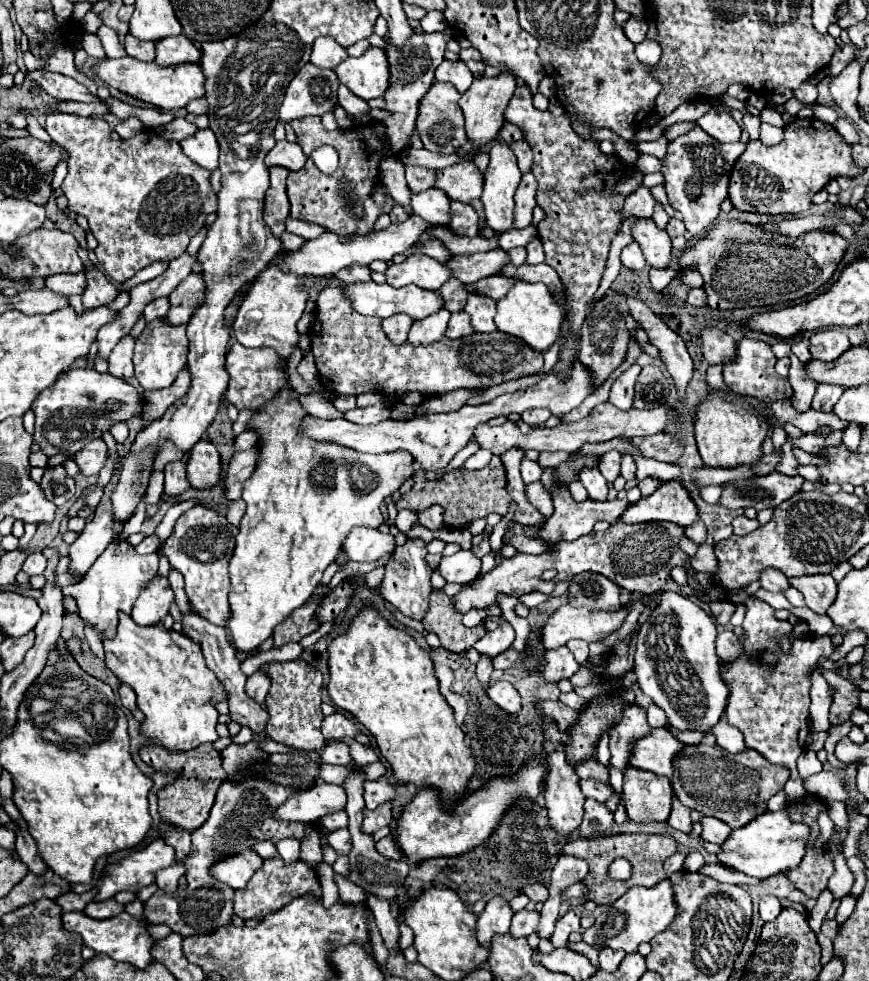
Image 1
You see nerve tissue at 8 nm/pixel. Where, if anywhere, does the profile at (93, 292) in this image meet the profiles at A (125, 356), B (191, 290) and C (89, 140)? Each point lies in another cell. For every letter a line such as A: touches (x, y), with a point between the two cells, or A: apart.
A: apart
B: apart
C: touches (106, 275)

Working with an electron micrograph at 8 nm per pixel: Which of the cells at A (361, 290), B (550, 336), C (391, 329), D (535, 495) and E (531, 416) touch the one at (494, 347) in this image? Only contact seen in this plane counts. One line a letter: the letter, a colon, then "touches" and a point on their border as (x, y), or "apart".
A: touches (351, 304)
B: touches (521, 339)
C: touches (388, 337)
D: apart
E: apart

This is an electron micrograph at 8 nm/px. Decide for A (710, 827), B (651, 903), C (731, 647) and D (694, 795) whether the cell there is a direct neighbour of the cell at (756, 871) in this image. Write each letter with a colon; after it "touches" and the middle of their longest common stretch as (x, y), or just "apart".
A: touches (727, 838)
B: apart
C: apart
D: touches (749, 821)

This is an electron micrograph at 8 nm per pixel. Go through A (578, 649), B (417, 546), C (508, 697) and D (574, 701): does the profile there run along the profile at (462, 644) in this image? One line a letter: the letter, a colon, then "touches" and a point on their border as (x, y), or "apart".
A: apart
B: touches (427, 606)
C: apart
D: apart

